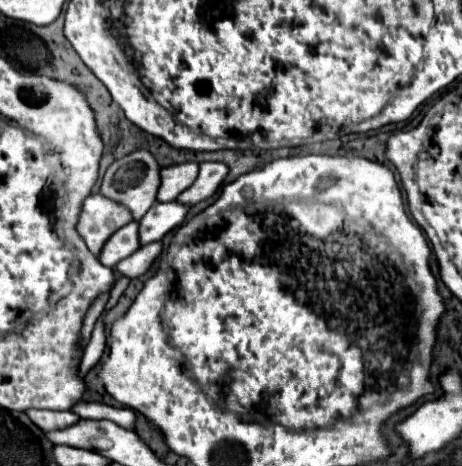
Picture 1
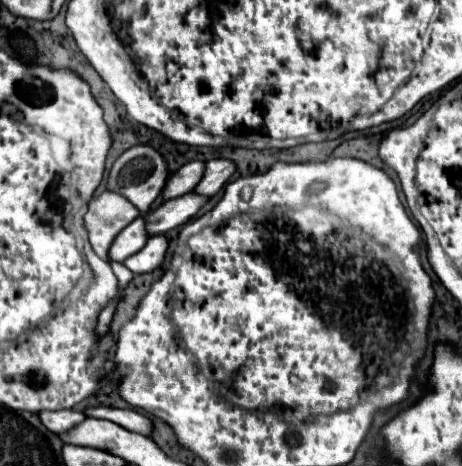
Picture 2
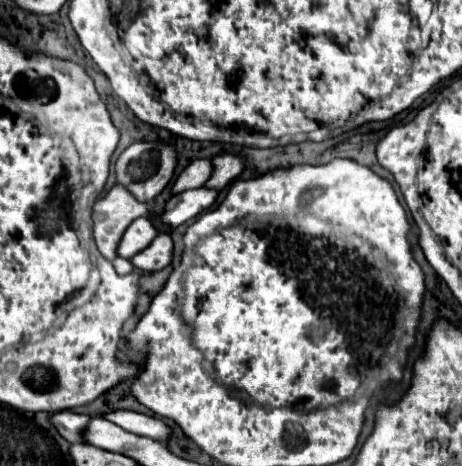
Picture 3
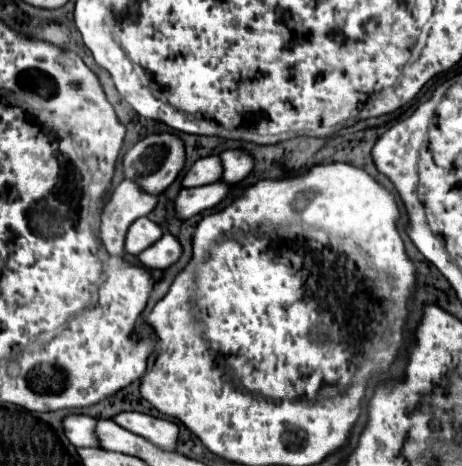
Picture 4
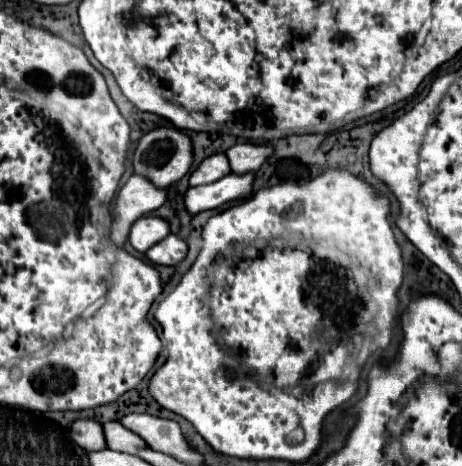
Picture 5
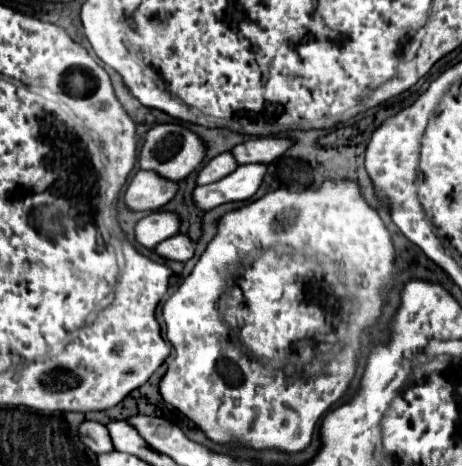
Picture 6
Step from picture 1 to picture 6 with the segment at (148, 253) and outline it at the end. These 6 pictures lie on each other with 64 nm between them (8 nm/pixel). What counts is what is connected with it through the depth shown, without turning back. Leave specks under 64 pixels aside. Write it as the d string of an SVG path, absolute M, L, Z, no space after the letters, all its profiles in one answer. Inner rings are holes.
M176 234L172 238L166 238L154 248L154 254L158 254L164 260L176 260L186 262L194 254L194 242L186 234Z

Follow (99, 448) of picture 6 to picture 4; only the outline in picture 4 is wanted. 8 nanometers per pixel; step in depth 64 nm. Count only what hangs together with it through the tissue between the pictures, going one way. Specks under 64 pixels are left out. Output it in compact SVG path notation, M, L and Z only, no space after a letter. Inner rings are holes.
M68 414L64 416L62 424L64 424L64 434L76 448L98 446L98 440L94 434L94 428L96 428L94 418L84 416L84 414Z

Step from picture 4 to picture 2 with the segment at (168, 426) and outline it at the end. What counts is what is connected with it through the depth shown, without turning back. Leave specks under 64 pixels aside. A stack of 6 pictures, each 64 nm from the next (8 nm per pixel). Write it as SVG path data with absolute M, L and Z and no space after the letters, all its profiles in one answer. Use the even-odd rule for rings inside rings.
M96 406L96 408L86 408L84 414L90 418L108 418L110 422L116 422L118 426L132 430L132 432L138 432L138 434L144 434L144 436L148 436L152 432L152 422L132 408L120 410L120 408Z

